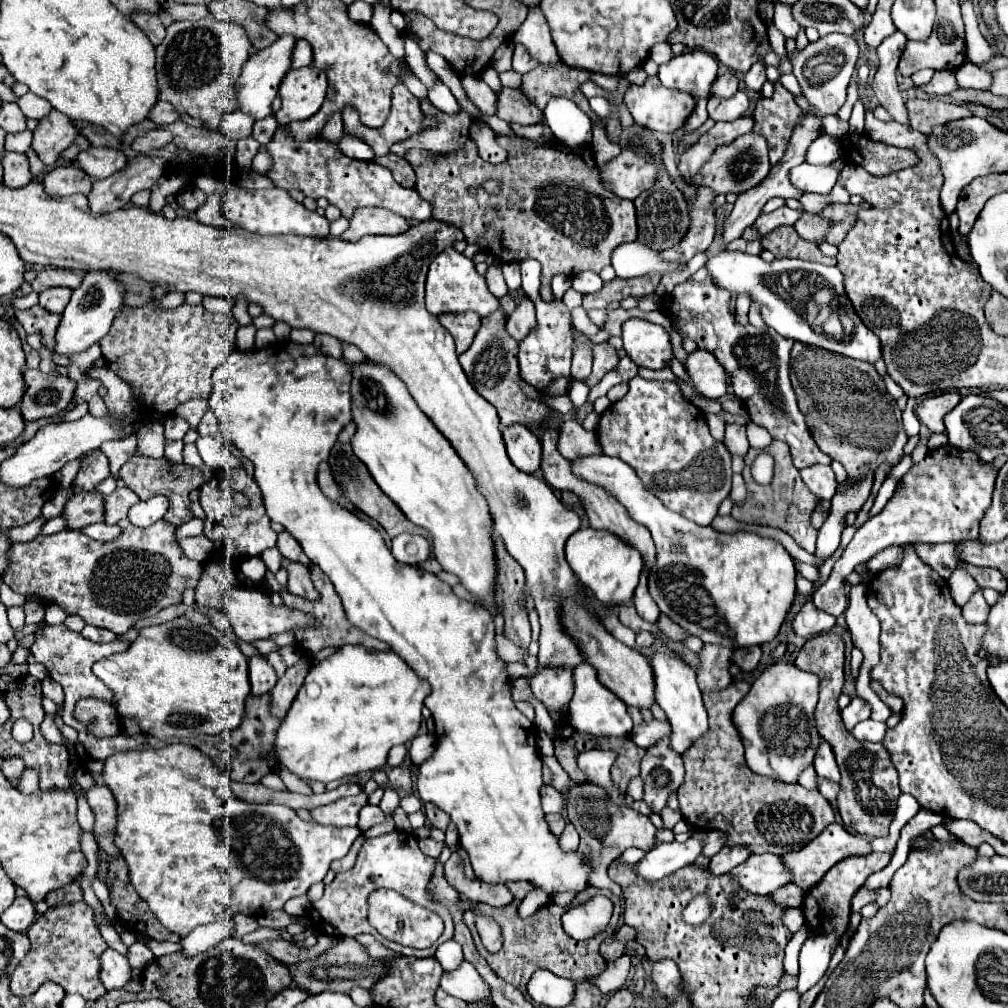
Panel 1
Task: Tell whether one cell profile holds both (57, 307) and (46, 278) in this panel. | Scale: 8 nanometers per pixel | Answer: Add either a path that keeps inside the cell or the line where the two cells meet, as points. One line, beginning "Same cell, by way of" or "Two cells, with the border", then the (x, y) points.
Two cells, with the border (39, 294), (42, 293), (42, 291), (45, 291), (46, 289), (54, 287), (67, 287), (73, 290)

